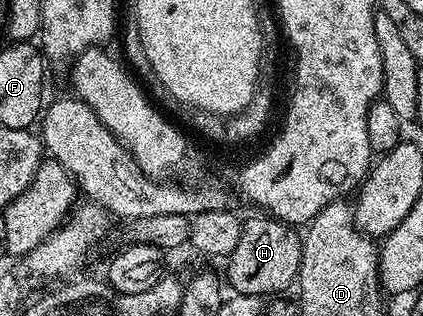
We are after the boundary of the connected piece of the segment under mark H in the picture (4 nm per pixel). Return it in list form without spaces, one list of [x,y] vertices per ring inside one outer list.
[[[262,217],[266,219],[246,219],[242,225],[240,242],[236,249],[225,260],[226,279],[230,282],[230,291],[239,295],[261,295],[263,297],[278,297],[295,286],[298,270],[300,269],[300,257],[302,256],[302,241],[299,232],[291,229],[280,219]]]

